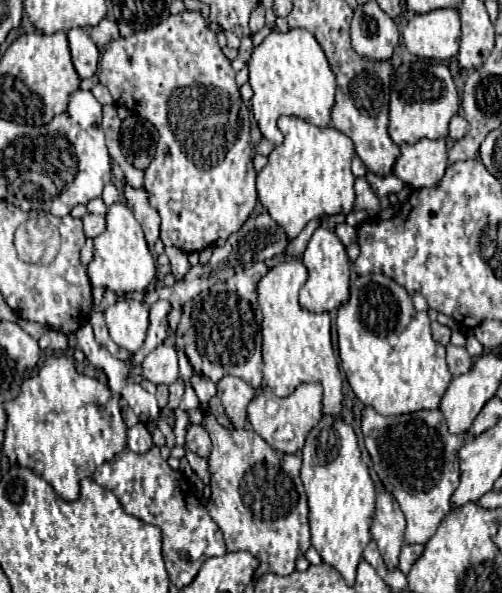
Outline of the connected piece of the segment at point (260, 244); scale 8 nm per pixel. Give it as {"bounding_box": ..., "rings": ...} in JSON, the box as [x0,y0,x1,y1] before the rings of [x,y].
{"bounding_box":[144,213,288,309],"rings":[[[262,213],[258,217],[250,217],[240,227],[240,231],[232,233],[232,237],[226,241],[224,247],[216,247],[214,249],[214,253],[212,253],[210,261],[206,265],[190,267],[192,273],[188,271],[184,275],[184,279],[182,281],[176,281],[172,287],[164,287],[162,291],[160,289],[148,289],[148,291],[144,291],[144,303],[146,305],[152,305],[158,299],[170,299],[172,301],[172,307],[174,309],[180,309],[186,301],[190,301],[192,297],[196,297],[202,291],[208,290],[216,281],[226,281],[228,277],[232,277],[232,273],[236,273],[240,269],[246,269],[248,265],[252,265],[256,261],[272,259],[274,255],[282,253],[286,247],[288,247],[288,239],[284,241],[284,231],[280,229],[280,225],[276,225],[268,217],[268,213]]]}

